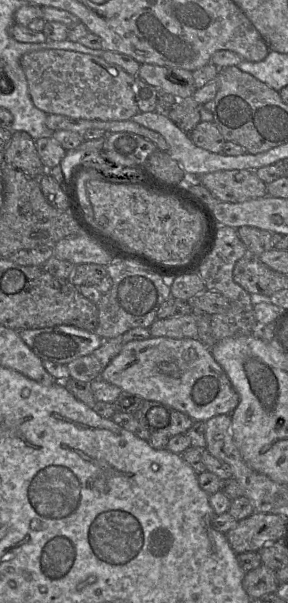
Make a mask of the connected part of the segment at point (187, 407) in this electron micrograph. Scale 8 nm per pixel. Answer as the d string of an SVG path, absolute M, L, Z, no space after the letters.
M149 337L127 342L103 369L100 378L143 400L166 404L194 421L206 422L217 415L231 414L240 401L211 349L199 338Z

